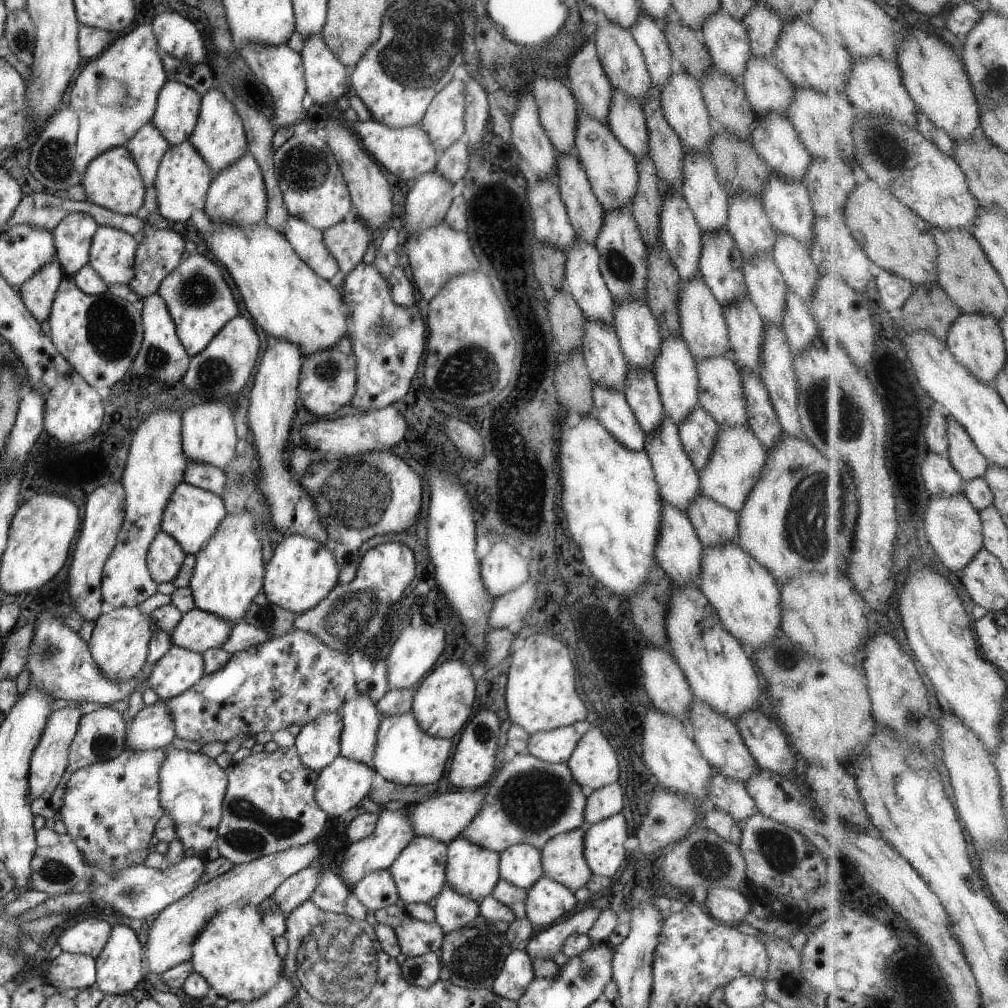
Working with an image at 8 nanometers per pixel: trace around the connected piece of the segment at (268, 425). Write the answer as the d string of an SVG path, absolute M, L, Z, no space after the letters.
M281 338L269 341L257 370L253 374L253 386L249 392L247 409L247 425L254 438L254 450L257 452L259 464L259 480L257 487L261 490L268 506L269 518L275 530L283 532L284 536L301 534L305 538L313 538L327 545L329 538L319 522L311 496L291 478L284 454L288 453L289 431L291 418L299 401L297 392L299 372L303 356L299 354L299 346L295 342L287 342Z

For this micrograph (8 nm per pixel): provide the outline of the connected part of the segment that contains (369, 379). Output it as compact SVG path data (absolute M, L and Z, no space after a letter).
M359 262L343 279L342 304L345 313L345 337L350 340L356 359L357 384L350 403L363 412L378 410L402 400L426 342L424 308L418 303L399 306L393 302L385 278L373 264Z

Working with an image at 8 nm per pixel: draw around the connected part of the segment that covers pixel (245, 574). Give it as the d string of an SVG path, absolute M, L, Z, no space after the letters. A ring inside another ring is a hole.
M247 508L237 514L226 514L217 524L211 538L194 555L195 566L188 585L194 608L211 612L233 624L242 621L251 600L263 588L265 566L261 555L261 541L255 531L253 511L257 509L251 510L251 516Z

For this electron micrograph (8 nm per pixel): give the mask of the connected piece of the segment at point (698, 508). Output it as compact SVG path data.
M697 494L685 513L695 530L702 548L721 546L735 541L737 537L737 516L727 508Z

